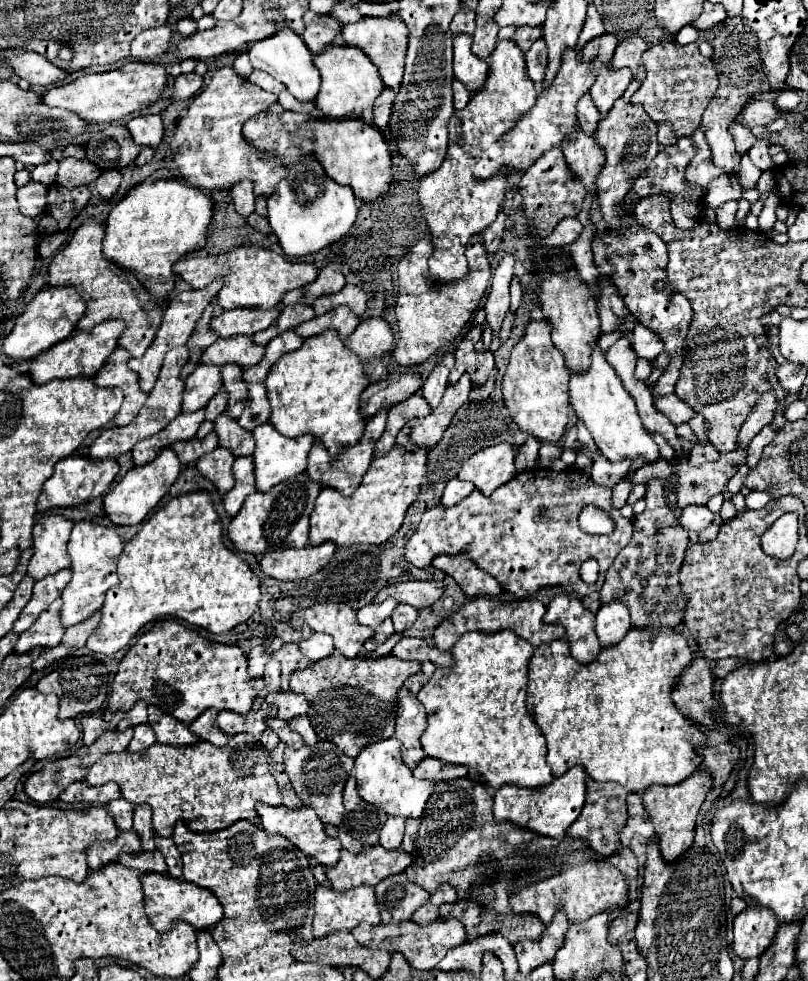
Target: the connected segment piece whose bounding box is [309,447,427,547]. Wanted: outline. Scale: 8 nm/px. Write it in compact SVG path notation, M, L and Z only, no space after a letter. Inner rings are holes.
M393 447L385 457L375 457L369 471L363 477L363 485L353 493L353 497L341 497L335 489L321 489L315 509L311 513L309 545L335 543L339 547L349 547L357 543L381 545L393 537L403 525L407 509L419 495L421 481L427 469L427 453L401 453Z

